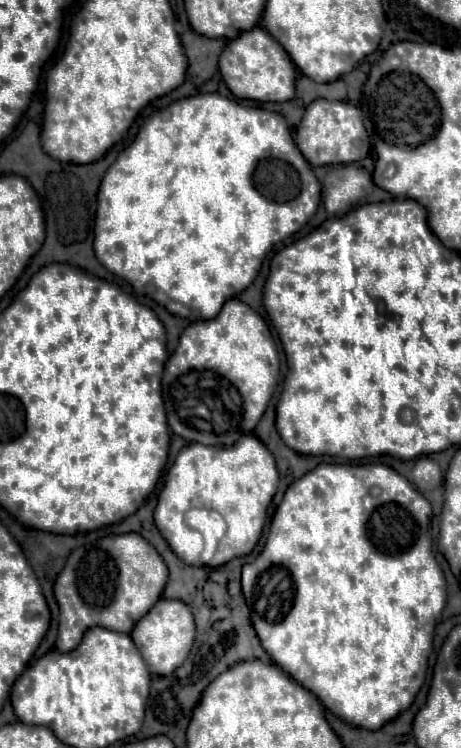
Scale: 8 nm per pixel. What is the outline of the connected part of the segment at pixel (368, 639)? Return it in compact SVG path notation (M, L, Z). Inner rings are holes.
M319 464L319 468L311 470L309 474L305 474L303 478L295 480L287 492L285 492L285 498L283 502L279 504L271 520L271 526L269 526L269 536L267 536L267 542L265 542L265 548L263 552L257 556L257 560L251 564L251 566L245 566L243 568L243 578L241 578L241 586L243 586L243 594L245 594L245 600L247 600L247 606L251 606L251 622L255 626L255 632L263 644L263 648L269 652L269 656L275 660L275 664L279 664L293 680L297 680L299 684L303 684L307 690L311 690L323 704L327 710L331 710L335 716L339 716L341 720L353 724L353 726L359 726L359 728L367 728L367 730L379 730L385 722L393 720L399 712L403 712L415 698L415 694L419 692L419 688L423 686L425 682L425 672L428 668L429 654L433 650L433 630L435 630L435 620L437 616L441 614L443 606L445 606L445 578L443 578L443 572L441 572L441 566L437 564L435 556L433 556L433 550L431 550L431 536L429 536L429 524L431 524L431 504L411 486L411 482L407 478L403 478L399 472L395 472L391 466L385 466L385 464L367 464L367 466L343 466L343 464Z

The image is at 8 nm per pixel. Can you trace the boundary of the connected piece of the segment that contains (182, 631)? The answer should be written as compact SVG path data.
M161 598L155 604L155 608L151 608L151 612L147 612L147 616L139 620L139 624L135 624L131 638L135 646L139 648L149 672L159 676L169 676L177 666L183 664L195 640L195 622L193 622L189 606L181 600Z

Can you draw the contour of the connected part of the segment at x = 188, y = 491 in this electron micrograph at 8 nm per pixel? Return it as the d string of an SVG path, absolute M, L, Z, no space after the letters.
M241 436L231 448L193 442L181 448L165 476L165 486L157 498L155 526L185 564L217 568L255 548L265 526L267 506L271 504L277 486L279 472L275 458L257 436Z

